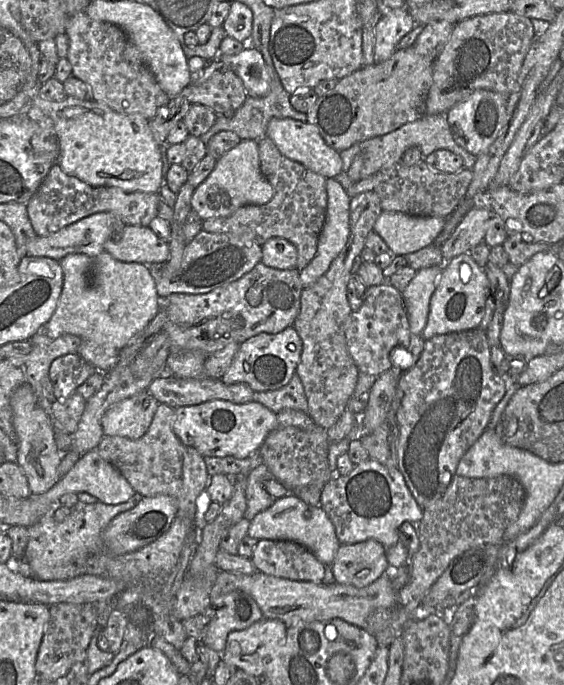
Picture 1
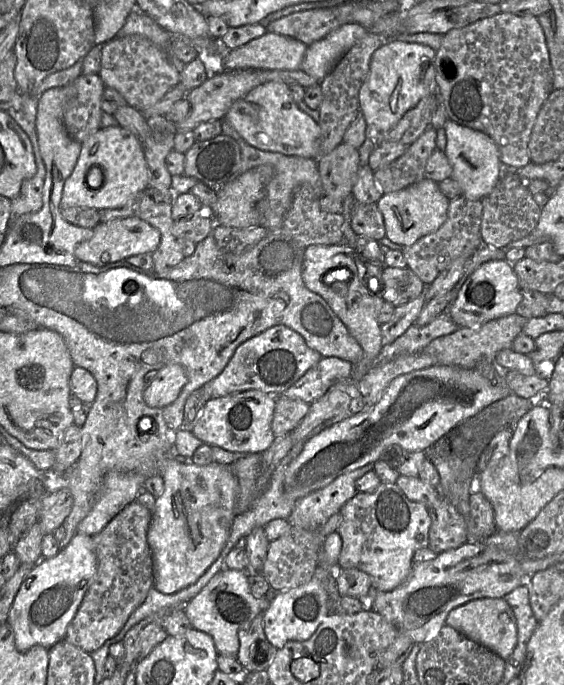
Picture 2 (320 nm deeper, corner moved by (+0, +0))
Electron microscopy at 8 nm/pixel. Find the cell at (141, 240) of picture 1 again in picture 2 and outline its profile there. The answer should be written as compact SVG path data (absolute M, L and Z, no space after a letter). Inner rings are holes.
M139 218L112 219L99 222L93 228L92 237L79 243L75 248L74 254L78 261L93 265L105 265L125 260L131 256L153 253L159 245L160 237L160 232L156 228Z

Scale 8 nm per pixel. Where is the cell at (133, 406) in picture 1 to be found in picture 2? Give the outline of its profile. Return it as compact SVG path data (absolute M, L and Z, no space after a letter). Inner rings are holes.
M168 364L159 369L154 379L146 385L143 392L143 399L145 403L150 407L164 408L177 398L182 388L186 385L187 381L187 374L181 365Z

